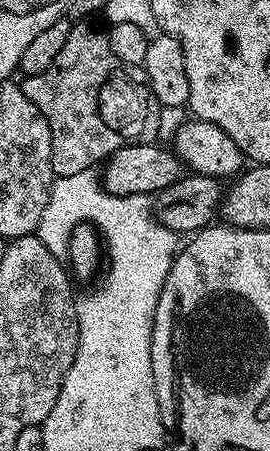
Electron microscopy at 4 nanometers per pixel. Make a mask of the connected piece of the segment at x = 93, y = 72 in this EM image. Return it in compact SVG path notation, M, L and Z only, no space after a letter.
M94 21L75 22L56 61L44 73L25 76L20 83L28 101L48 121L55 176L97 168L121 147L152 143L160 135L160 108L150 86L112 53L107 28L90 22Z

